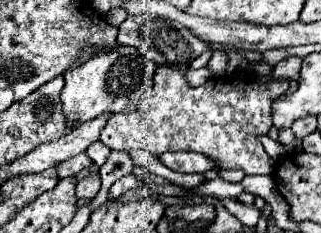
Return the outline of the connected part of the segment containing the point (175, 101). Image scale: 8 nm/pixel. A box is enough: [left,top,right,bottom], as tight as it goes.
[100,65,288,175]

